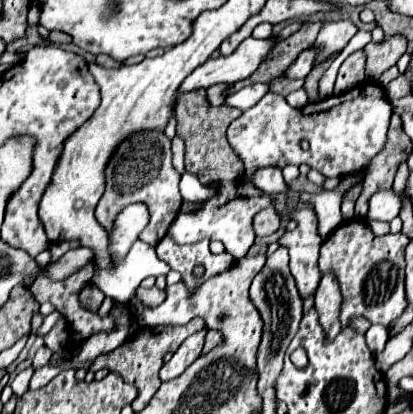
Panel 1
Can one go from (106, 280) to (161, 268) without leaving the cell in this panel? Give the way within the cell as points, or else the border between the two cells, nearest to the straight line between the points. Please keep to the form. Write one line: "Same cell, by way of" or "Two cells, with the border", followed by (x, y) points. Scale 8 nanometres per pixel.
Same cell, by way of (132, 269)

